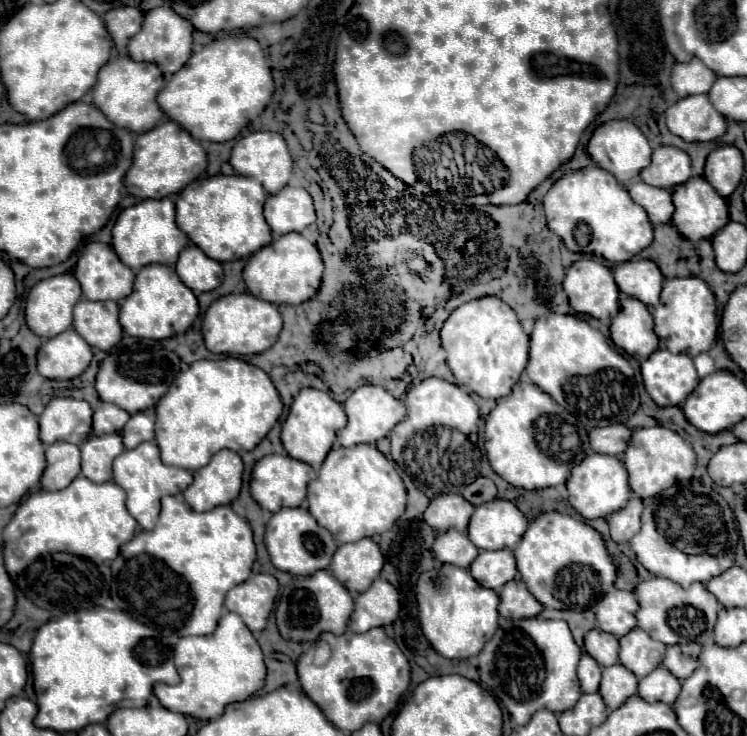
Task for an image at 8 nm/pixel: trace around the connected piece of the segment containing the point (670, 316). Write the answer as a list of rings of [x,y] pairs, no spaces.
[[[666,279],[660,295],[660,305],[652,313],[654,331],[660,337],[662,345],[672,353],[684,353],[696,357],[708,351],[716,343],[718,319],[716,319],[716,299],[714,293],[702,279]]]

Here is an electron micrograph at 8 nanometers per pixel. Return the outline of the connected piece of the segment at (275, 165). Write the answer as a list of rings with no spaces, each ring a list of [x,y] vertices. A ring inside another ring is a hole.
[[[254,131],[254,133],[242,137],[232,147],[230,165],[234,167],[234,171],[238,175],[258,179],[268,193],[280,191],[288,183],[288,179],[292,175],[292,157],[288,153],[286,141],[284,141],[284,137],[280,133],[272,133],[272,131]]]

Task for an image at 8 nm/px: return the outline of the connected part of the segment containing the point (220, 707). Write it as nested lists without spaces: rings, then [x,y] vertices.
[[[226,613],[212,635],[182,637],[174,649],[174,661],[182,681],[178,685],[156,683],[154,695],[170,711],[178,711],[194,719],[220,717],[228,703],[244,701],[254,695],[266,677],[260,645],[236,613]]]

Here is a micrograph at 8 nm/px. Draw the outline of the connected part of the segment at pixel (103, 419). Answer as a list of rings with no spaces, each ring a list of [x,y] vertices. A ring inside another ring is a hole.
[[[100,403],[100,407],[94,411],[94,423],[92,423],[92,431],[96,435],[106,435],[106,433],[118,433],[126,421],[130,419],[130,415],[116,407],[114,403]]]

